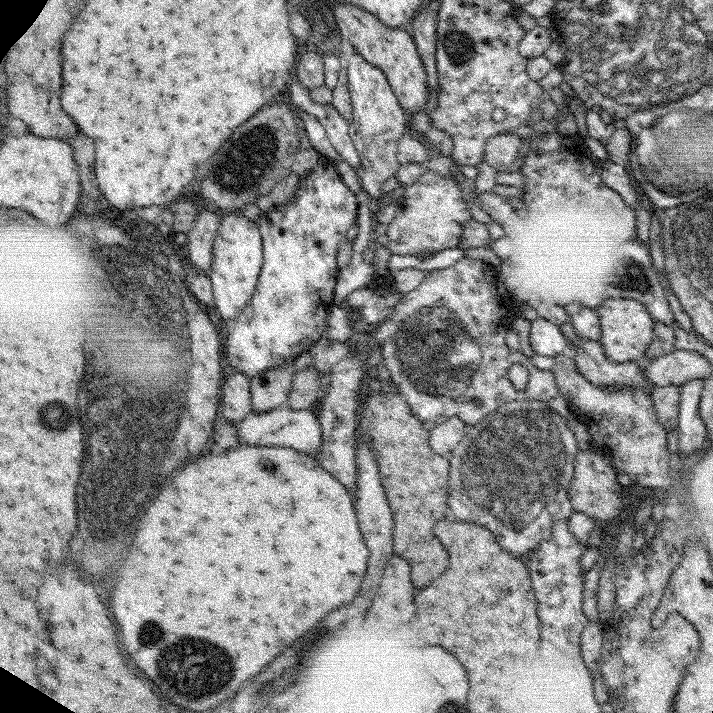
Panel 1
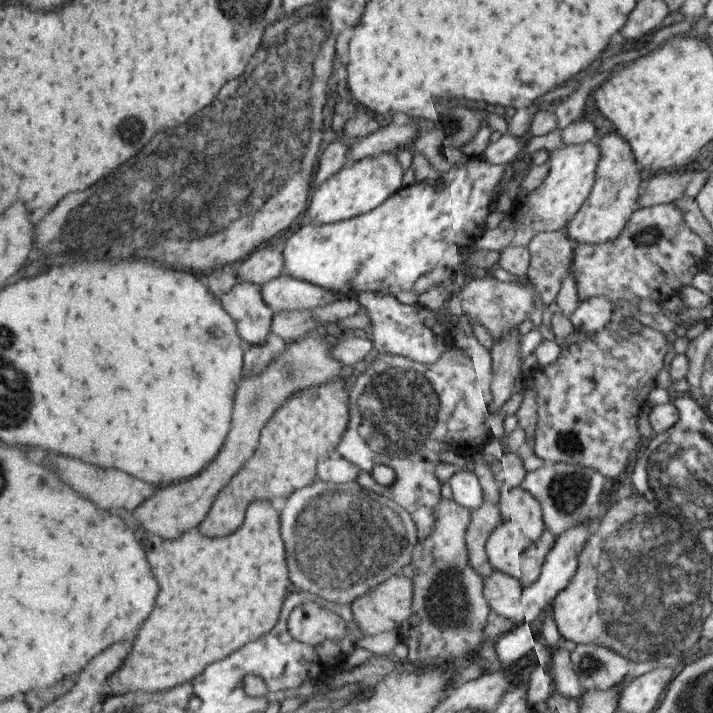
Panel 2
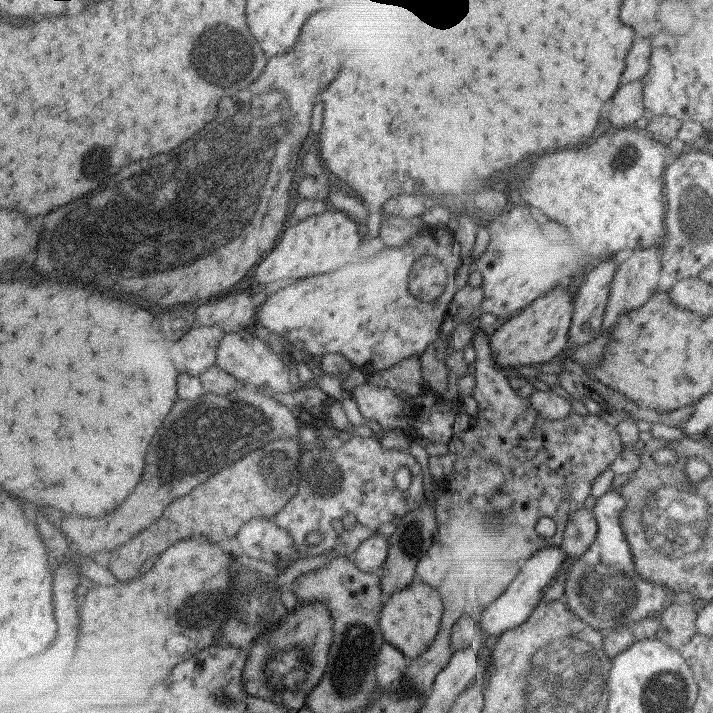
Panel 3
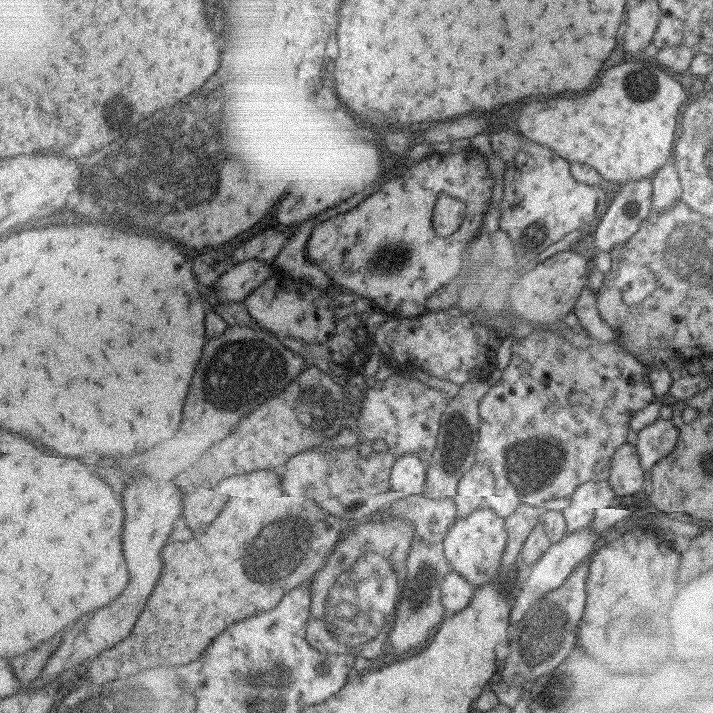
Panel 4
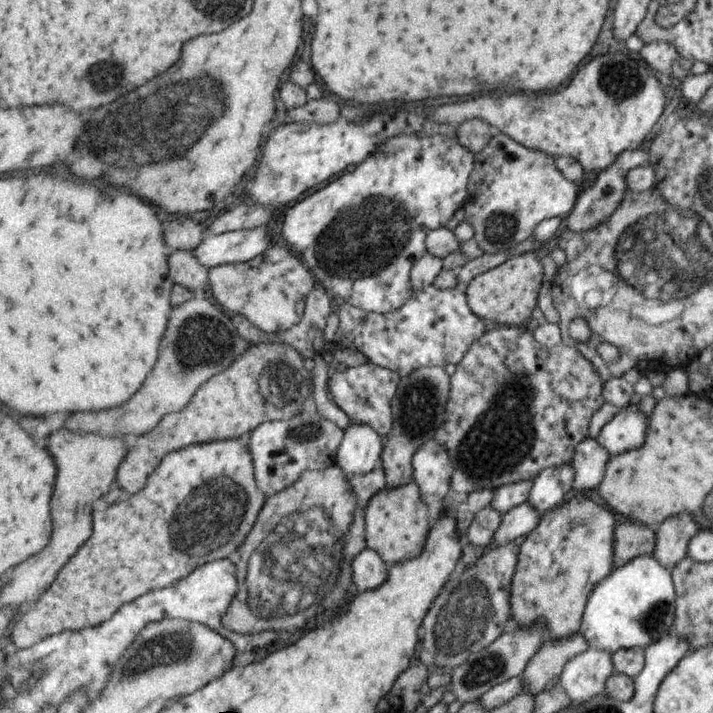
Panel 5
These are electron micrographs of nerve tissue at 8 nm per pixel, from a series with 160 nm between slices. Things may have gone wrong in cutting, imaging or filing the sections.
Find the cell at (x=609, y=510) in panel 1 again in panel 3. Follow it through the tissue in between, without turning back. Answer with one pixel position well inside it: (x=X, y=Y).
(x=285, y=666)

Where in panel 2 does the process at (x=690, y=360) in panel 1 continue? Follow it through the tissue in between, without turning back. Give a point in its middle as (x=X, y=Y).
(x=505, y=594)

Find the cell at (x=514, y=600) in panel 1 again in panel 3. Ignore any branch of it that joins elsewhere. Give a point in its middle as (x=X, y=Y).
(x=142, y=632)

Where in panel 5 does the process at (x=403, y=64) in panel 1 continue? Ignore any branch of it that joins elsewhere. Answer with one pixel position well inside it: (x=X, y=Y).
(x=507, y=295)

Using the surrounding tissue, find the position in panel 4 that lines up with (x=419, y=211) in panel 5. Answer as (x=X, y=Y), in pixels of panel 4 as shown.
(x=453, y=222)

